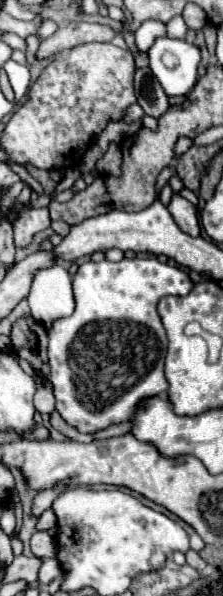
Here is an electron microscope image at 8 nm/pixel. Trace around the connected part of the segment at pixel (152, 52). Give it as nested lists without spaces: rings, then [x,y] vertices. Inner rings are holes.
[[[159,36],[147,52],[149,68],[167,96],[187,96],[197,82],[201,62],[199,46],[169,36]]]

